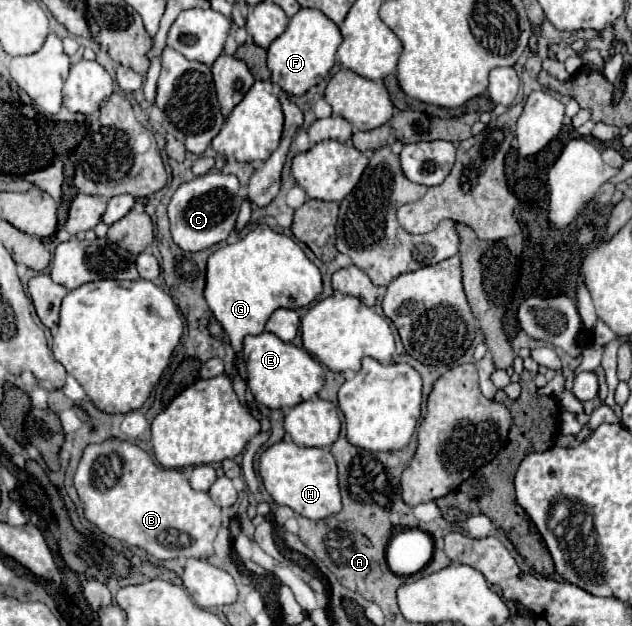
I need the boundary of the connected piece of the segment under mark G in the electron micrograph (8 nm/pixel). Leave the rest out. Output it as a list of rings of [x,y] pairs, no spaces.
[[[257,224],[235,244],[215,250],[207,260],[205,300],[217,322],[227,332],[235,354],[242,352],[247,334],[261,334],[269,316],[277,308],[309,306],[321,294],[319,268],[305,256],[289,236],[273,232],[267,224]]]

